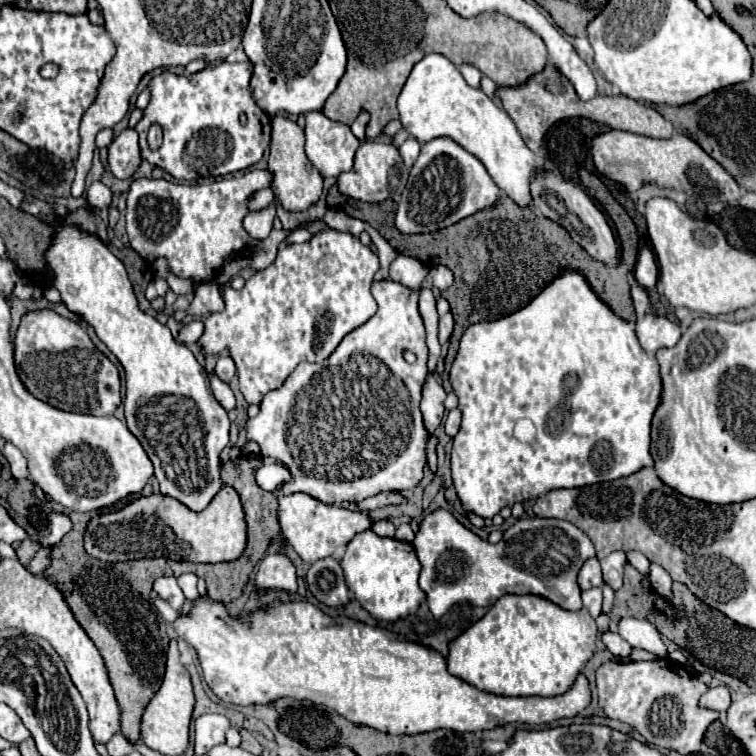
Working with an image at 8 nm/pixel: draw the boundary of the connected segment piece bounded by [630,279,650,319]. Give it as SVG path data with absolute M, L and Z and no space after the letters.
M634 279L630 281L630 287L632 287L632 299L634 299L636 315L638 315L638 319L640 319L640 317L644 317L646 309L650 307L650 295L648 295L648 291L646 291L642 285L638 285Z

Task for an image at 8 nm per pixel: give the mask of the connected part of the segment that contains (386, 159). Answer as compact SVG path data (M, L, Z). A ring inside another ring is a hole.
M366 139L364 143L360 143L356 157L354 157L354 167L346 173L338 175L338 191L354 197L358 201L368 201L368 203L378 203L384 199L400 199L400 193L406 185L408 179L408 167L404 165L400 151L392 145L392 143L380 143L374 139Z

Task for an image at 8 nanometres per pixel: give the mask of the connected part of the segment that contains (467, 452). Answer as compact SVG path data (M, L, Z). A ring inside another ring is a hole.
M564 269L530 305L522 307L518 313L506 315L496 321L488 323L476 323L466 329L466 333L460 339L460 349L454 359L452 371L450 371L450 383L454 387L454 393L458 395L460 403L458 409L462 411L462 427L458 435L452 441L452 481L456 487L456 493L464 505L466 511L474 511L480 517L494 517L502 507L512 507L514 503L524 503L530 499L536 499L552 489L562 487L584 487L592 483L602 481L614 481L620 477L628 477L636 473L642 467L652 465L650 457L650 421L652 413L658 405L662 383L658 375L658 363L652 353L646 353L642 345L638 343L638 337L634 333L634 323L622 321L604 301L598 301L598 295L590 289L590 283L584 273L578 273L576 269ZM518 419L530 419L534 425L534 437L530 441L520 441L514 435L514 427Z

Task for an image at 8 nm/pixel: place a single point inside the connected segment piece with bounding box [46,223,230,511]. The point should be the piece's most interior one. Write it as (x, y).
(169, 406)

